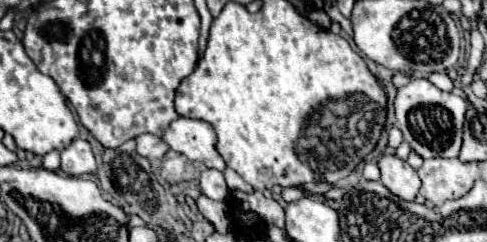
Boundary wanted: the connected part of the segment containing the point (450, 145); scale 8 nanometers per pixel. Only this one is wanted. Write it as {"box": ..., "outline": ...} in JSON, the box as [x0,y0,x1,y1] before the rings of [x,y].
{"box":[395,79,467,159],"outline":[[[411,79],[411,83],[401,87],[395,97],[397,127],[403,131],[405,141],[421,159],[459,155],[465,111],[467,111],[467,103],[461,97],[453,93],[445,93],[425,79]]]}

